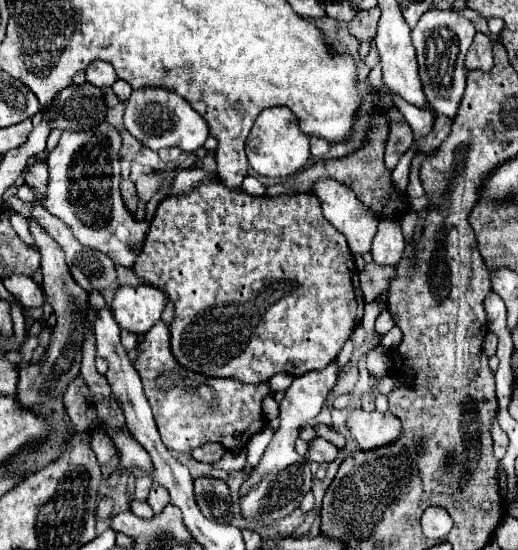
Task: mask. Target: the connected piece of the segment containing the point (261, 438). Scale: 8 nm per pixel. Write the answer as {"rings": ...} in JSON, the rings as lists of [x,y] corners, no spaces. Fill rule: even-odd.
{"rings":[[[266,424],[261,433],[257,433],[257,435],[251,437],[251,441],[247,443],[247,455],[249,455],[247,463],[249,463],[249,465],[257,465],[257,461],[261,459],[263,451],[265,451],[265,447],[269,445],[269,441],[273,439],[273,435],[275,435],[275,429],[273,429],[271,425]]]}

